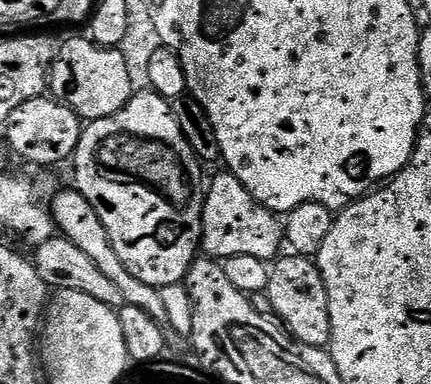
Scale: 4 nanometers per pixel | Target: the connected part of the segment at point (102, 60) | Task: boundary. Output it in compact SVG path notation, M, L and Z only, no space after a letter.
M91 37L68 38L59 43L50 75L51 97L65 103L81 120L93 122L122 109L132 99L132 70L124 59L125 51L99 46Z

